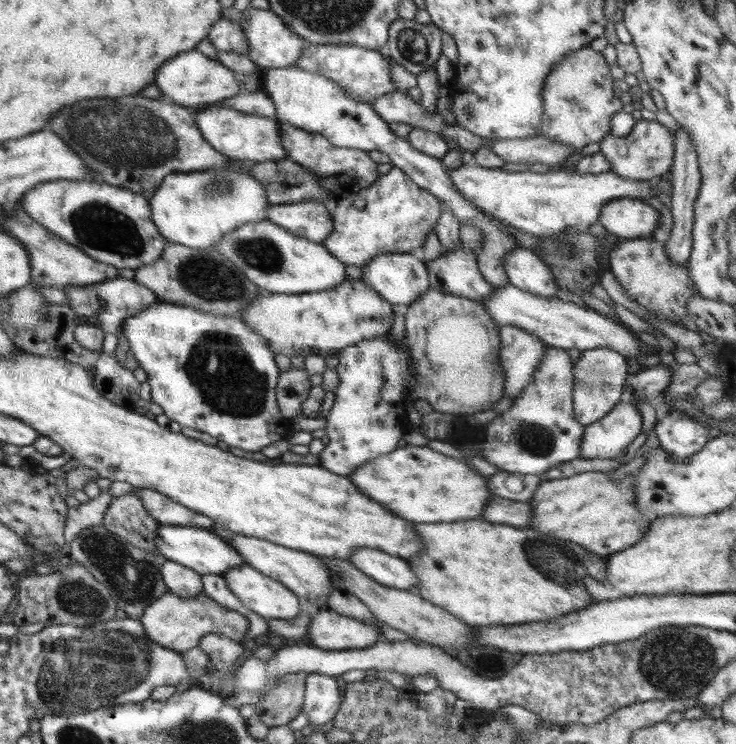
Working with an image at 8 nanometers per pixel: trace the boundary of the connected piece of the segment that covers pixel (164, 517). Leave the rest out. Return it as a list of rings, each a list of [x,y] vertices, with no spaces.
[[[140,489],[137,495],[147,513],[162,525],[198,526],[208,529],[215,524],[211,517],[190,510],[155,490]]]

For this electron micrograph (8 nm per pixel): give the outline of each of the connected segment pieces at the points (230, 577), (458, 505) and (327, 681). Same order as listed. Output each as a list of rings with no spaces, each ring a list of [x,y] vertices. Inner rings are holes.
[[[244,563],[222,574],[228,589],[261,617],[292,620],[300,614],[300,598],[276,579]]]
[[[426,446],[397,447],[391,453],[373,458],[358,466],[348,477],[356,484],[362,494],[381,504],[386,510],[414,523],[432,524],[480,518],[489,498],[493,497],[486,487],[487,480],[484,476],[474,472],[464,462],[450,458],[450,456],[444,456],[444,454],[426,448]]]
[[[310,673],[307,676],[303,711],[312,725],[332,722],[341,702],[336,676],[320,673]]]

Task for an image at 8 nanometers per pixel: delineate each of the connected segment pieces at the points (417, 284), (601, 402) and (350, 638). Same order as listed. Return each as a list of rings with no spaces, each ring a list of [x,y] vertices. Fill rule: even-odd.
[[[409,253],[382,254],[363,267],[363,281],[372,287],[384,300],[394,306],[405,308],[422,296],[430,286],[426,263]]]
[[[598,347],[582,351],[580,359],[575,362],[573,368],[573,411],[576,422],[580,422],[584,426],[590,425],[599,421],[618,404],[628,376],[626,366],[628,364],[625,356],[617,350]]]
[[[319,610],[310,622],[310,630],[306,637],[310,644],[324,650],[344,650],[350,648],[370,648],[375,642],[380,642],[382,624],[370,624],[366,621],[355,620],[342,616],[332,610]]]

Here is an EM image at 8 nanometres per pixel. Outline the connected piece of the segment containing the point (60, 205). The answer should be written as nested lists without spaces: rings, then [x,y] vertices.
[[[60,180],[34,186],[19,200],[25,213],[98,262],[137,269],[158,260],[170,244],[151,219],[149,199],[98,181]]]

